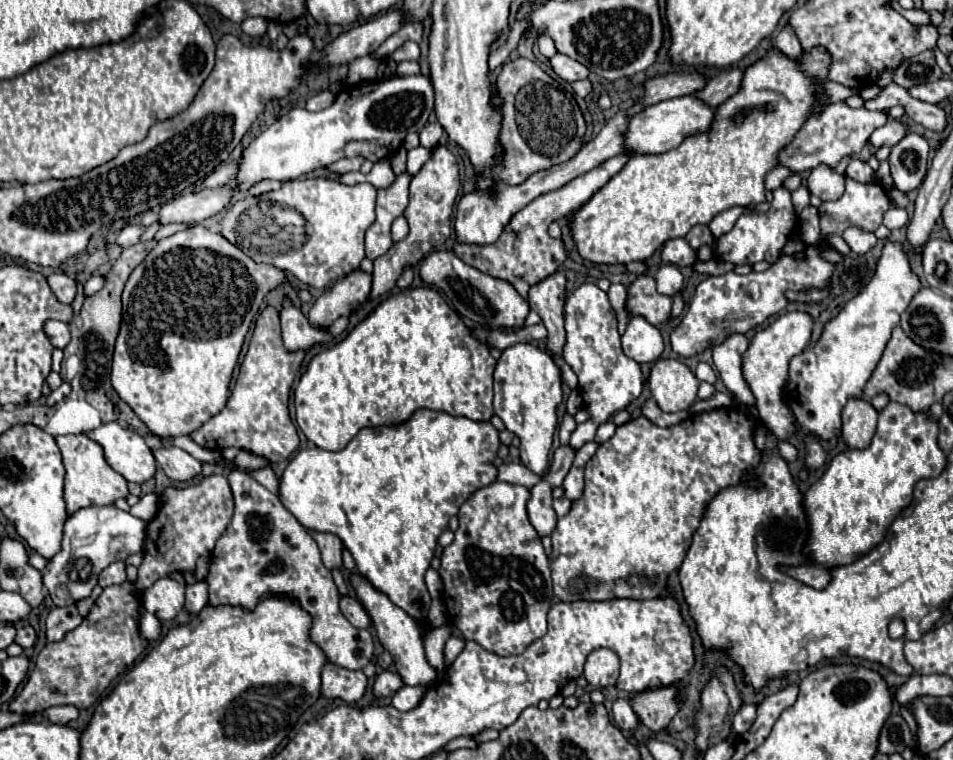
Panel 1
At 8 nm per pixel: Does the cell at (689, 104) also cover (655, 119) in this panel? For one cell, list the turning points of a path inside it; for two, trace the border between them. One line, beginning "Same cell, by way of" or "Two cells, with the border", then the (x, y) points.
Same cell, by way of (681, 106), (670, 124)

